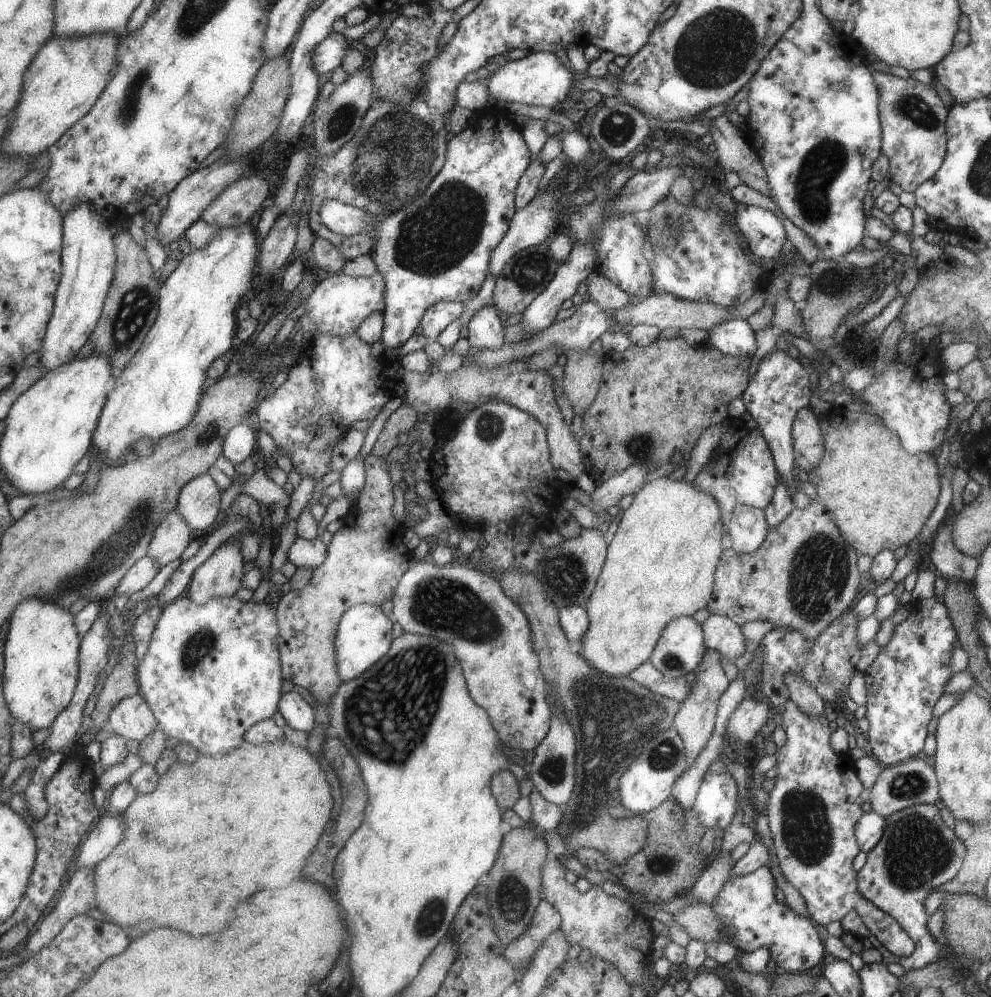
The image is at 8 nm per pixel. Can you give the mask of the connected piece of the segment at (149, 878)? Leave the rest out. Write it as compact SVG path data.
M287 740L260 745L244 741L238 749L227 754L217 756L201 754L192 763L184 763L179 760L162 775L157 790L152 793L138 794L133 804L123 813L126 822L125 838L123 838L121 846L102 860L96 868L96 887L100 902L97 909L107 914L108 922L118 924L122 928L129 926L147 928L147 926L155 924L155 928L161 928L161 926L179 928L193 936L217 932L221 928L221 924L227 920L229 910L237 908L243 900L247 900L249 896L253 896L265 888L285 886L293 878L299 876L299 872L302 872L301 868L308 861L309 854L320 840L325 822L329 822L329 814L331 814L331 794L329 794L329 786L325 782L323 770L319 768L317 760L307 752L307 749L293 746Z

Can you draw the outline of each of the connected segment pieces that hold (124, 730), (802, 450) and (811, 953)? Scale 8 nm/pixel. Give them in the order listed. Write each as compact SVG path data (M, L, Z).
M139 692L124 698L108 718L107 728L113 734L141 742L159 728L156 714L149 706L145 695Z
M808 407L795 413L791 434L794 463L806 471L812 469L824 454L824 442L819 419Z
M765 866L743 876L730 875L709 906L726 925L734 928L730 939L737 954L763 946L769 949L770 957L776 962L774 969L790 973L811 970L823 958L819 936L809 920L796 916L787 905L775 902L773 888L773 876Z

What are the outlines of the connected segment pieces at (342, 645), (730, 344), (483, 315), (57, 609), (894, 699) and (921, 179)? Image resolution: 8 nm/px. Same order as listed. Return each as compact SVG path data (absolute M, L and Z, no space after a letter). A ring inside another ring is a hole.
M359 603L343 614L336 626L334 638L336 667L341 682L359 676L388 652L392 644L389 630L391 630L391 620L379 610L379 605Z
M731 319L706 332L706 344L723 354L743 357L755 352L755 335L746 320Z
M491 296L491 301L489 301L486 305L481 305L479 310L466 322L468 328L467 340L469 341L470 346L481 350L499 348L505 343L505 341L503 341L503 322L504 320L501 318L498 310L494 307L494 302L492 301Z
M39 597L21 602L10 624L4 644L4 693L15 720L21 719L34 732L51 726L71 704L80 681L82 635L69 608Z
M936 596L917 601L911 605L908 616L893 627L891 636L885 646L881 647L868 670L867 676L863 676L867 698L864 702L866 713L864 717L868 720L868 731L865 735L867 740L867 752L883 767L897 764L906 758L915 756L925 740L927 724L931 720L931 708L937 702L937 698L943 692L945 682L951 676L949 659L956 642L956 629L953 626L948 609L944 605L942 596Z
M873 71L873 78L875 80L875 82L877 83L877 86L879 88L879 119L881 121L881 134L883 135L882 141L881 141L881 154L885 154L885 156L887 156L888 158L888 174L887 177L889 178L890 182L893 182L893 184L897 184L897 186L899 186L899 188L901 188L901 190L903 192L906 193L913 193L915 189L919 188L919 186L921 186L921 184L923 184L925 181L928 180L928 178L931 178L933 176L935 176L936 172L938 171L938 169L940 168L941 164L941 160L944 160L943 158L943 154L945 154L945 133L947 132L945 130L945 116L947 116L947 108L945 108L945 106L943 106L943 102L941 102L941 100L939 100L939 96L937 96L937 92L935 92L935 90L933 90L933 84L932 82L934 80L931 81L931 83L929 84L921 84L921 82L916 81L913 78L910 77L906 77L906 78L899 78L899 77L895 77L894 75L891 75L889 72L888 73L883 73L883 72L879 72L879 71Z

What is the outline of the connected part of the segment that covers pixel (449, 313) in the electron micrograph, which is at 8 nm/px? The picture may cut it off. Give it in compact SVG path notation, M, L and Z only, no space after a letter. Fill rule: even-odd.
M437 301L429 306L420 321L420 334L428 342L435 341L436 336L448 324L451 324L462 313L460 302Z

